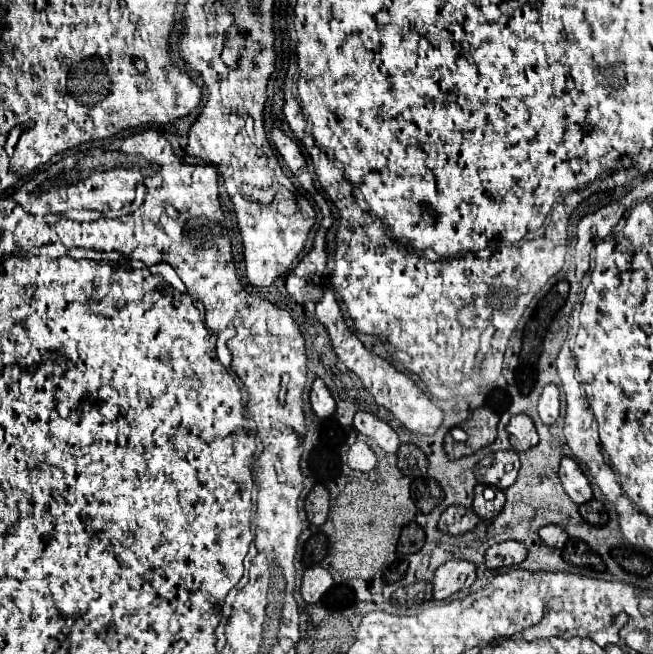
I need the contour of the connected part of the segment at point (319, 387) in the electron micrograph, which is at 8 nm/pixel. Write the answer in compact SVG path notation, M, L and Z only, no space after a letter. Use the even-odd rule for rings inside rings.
M315 378L315 382L313 382L311 408L319 418L329 418L335 414L335 400L321 378Z

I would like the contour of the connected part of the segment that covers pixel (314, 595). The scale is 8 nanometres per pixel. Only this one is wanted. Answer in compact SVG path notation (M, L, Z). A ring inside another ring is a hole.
M315 566L309 568L303 576L301 582L301 596L307 604L311 602L319 602L323 598L323 594L333 586L333 578L331 574L323 568L323 566Z

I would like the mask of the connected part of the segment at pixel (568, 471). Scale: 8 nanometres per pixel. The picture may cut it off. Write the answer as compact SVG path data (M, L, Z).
M565 456L561 460L561 468L559 468L559 478L563 482L563 488L565 492L569 494L569 498L575 502L575 504L585 504L593 498L593 492L591 492L591 486L589 486L589 480L587 476L583 474L583 470L577 466L577 462L569 456Z

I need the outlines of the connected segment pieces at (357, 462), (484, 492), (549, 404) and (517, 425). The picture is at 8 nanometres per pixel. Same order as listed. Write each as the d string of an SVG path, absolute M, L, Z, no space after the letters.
M355 442L349 448L349 466L359 472L369 472L377 466L377 456L367 442Z
M483 484L475 486L475 502L473 502L473 510L479 514L479 518L487 520L487 518L495 518L505 504L505 492L499 488L487 488Z
M549 384L539 398L539 416L545 424L553 424L559 418L559 388Z
M517 414L509 420L507 424L507 434L509 434L509 440L511 440L511 446L517 450L517 452L523 452L523 450L529 450L533 448L537 442L539 442L539 436L535 432L535 424L529 416L525 414Z

